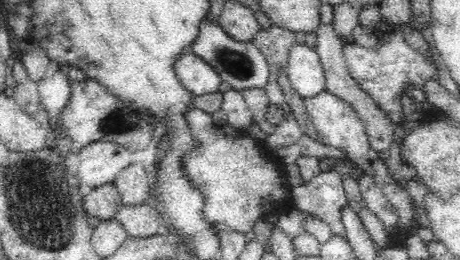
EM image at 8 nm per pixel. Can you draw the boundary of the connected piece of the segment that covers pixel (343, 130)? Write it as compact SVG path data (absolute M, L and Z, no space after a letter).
M321 92L321 94L317 94L315 98L305 98L305 108L307 108L307 114L309 114L313 126L317 128L319 136L323 138L323 144L347 152L347 154L351 156L351 162L355 162L357 168L363 170L365 178L369 178L369 180L373 180L373 182L377 184L377 188L381 190L383 198L387 198L389 204L399 212L399 216L401 216L401 232L403 232L403 234L405 234L407 230L409 230L409 232L415 232L417 222L413 220L413 214L411 214L411 196L409 196L407 192L403 192L403 190L391 180L391 176L387 174L385 160L379 160L379 158L377 158L377 152L373 150L371 140L369 140L369 134L367 134L367 126L365 126L363 120L359 118L357 110L355 110L347 100L343 100L343 98L339 98L339 96L333 96L331 92Z

